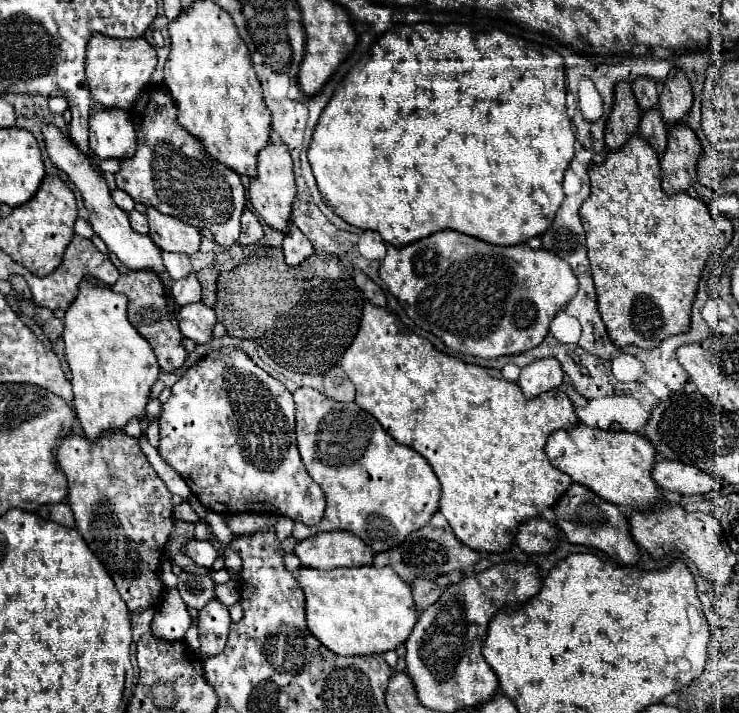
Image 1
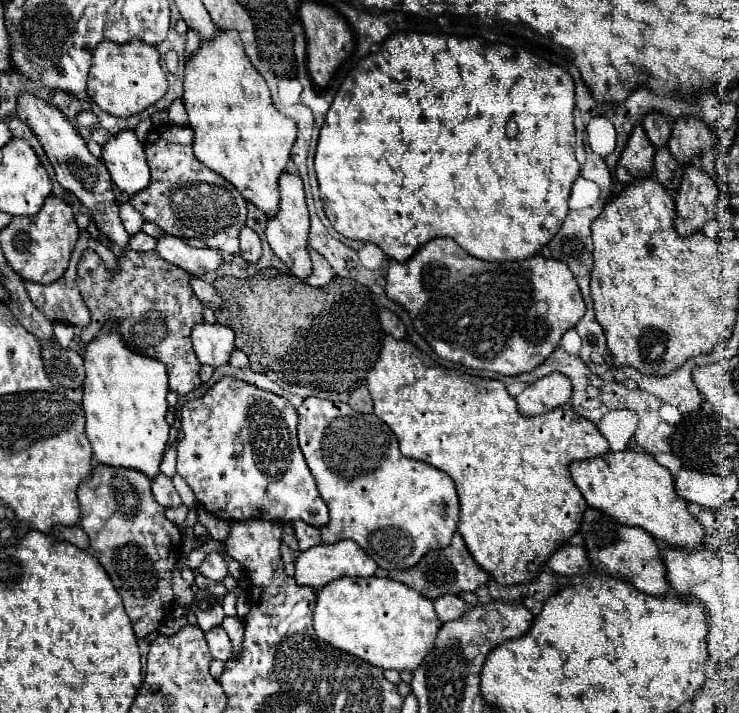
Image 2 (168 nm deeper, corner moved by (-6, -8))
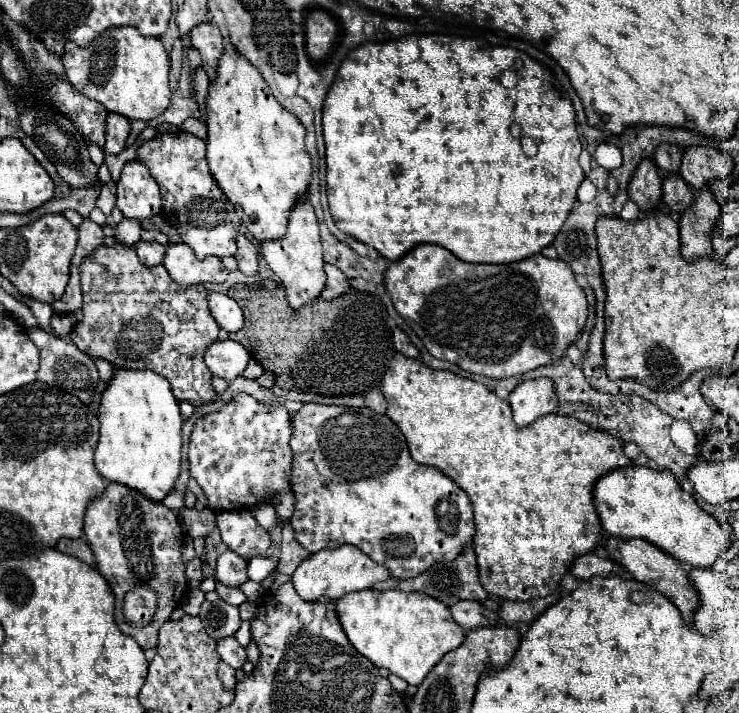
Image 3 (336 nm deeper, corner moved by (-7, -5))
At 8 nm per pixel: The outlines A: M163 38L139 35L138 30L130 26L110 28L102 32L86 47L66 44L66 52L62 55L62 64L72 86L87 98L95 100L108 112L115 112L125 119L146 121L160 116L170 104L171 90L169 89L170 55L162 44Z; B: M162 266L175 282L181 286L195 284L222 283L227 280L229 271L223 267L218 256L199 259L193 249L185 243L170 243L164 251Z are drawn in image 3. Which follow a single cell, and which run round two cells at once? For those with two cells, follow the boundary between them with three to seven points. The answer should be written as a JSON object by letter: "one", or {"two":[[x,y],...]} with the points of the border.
{"A":"one","B":"one"}

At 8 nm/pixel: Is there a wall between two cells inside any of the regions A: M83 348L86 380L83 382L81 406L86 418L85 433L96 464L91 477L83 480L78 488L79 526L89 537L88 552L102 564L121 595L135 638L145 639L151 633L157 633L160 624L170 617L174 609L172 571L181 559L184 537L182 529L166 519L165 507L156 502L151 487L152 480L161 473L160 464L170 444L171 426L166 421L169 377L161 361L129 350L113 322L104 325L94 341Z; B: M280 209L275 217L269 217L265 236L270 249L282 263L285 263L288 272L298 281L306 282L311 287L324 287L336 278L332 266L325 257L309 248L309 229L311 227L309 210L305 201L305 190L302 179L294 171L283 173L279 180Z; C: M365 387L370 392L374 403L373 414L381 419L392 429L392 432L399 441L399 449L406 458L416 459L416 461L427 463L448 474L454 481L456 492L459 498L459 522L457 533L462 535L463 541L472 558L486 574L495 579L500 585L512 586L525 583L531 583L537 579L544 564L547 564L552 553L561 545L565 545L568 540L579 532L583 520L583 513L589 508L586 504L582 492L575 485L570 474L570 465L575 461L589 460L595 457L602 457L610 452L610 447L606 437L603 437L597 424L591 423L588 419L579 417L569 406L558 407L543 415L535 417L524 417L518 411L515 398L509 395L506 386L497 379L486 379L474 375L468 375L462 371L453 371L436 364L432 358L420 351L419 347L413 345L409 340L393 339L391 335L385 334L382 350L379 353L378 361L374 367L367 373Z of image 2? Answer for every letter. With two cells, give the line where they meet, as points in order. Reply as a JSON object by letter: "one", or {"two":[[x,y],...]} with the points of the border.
{"A":{"two":[[96,464],[101,463],[109,466],[133,468],[145,474],[151,480]]},"B":{"two":[[309,248],[307,253],[312,264],[312,270],[305,281]]},"C":"one"}

